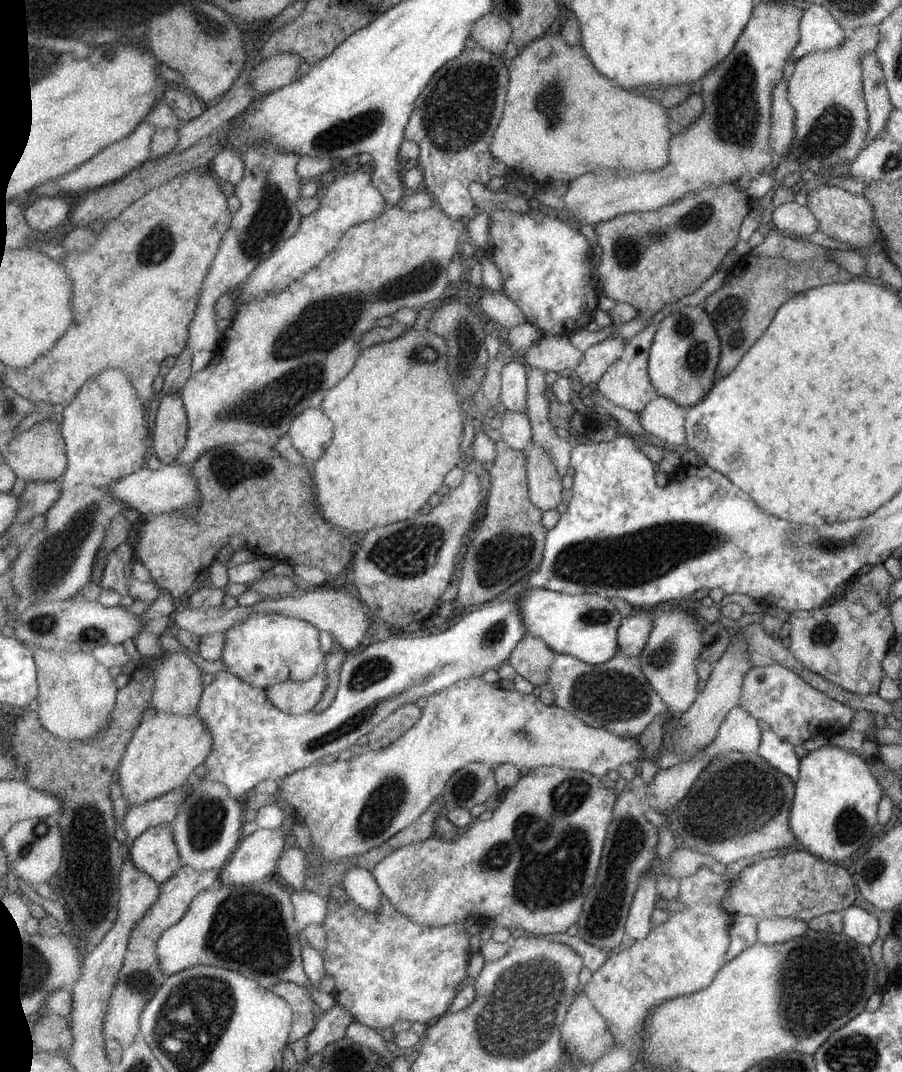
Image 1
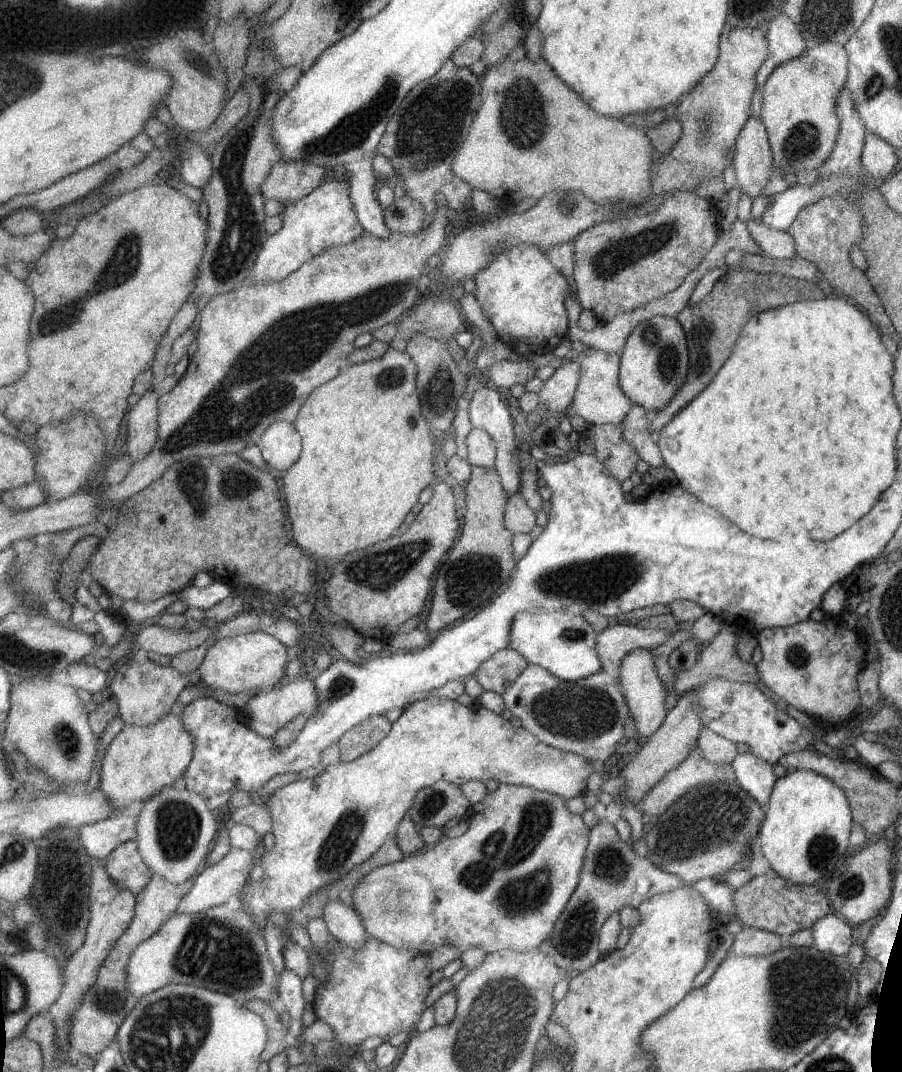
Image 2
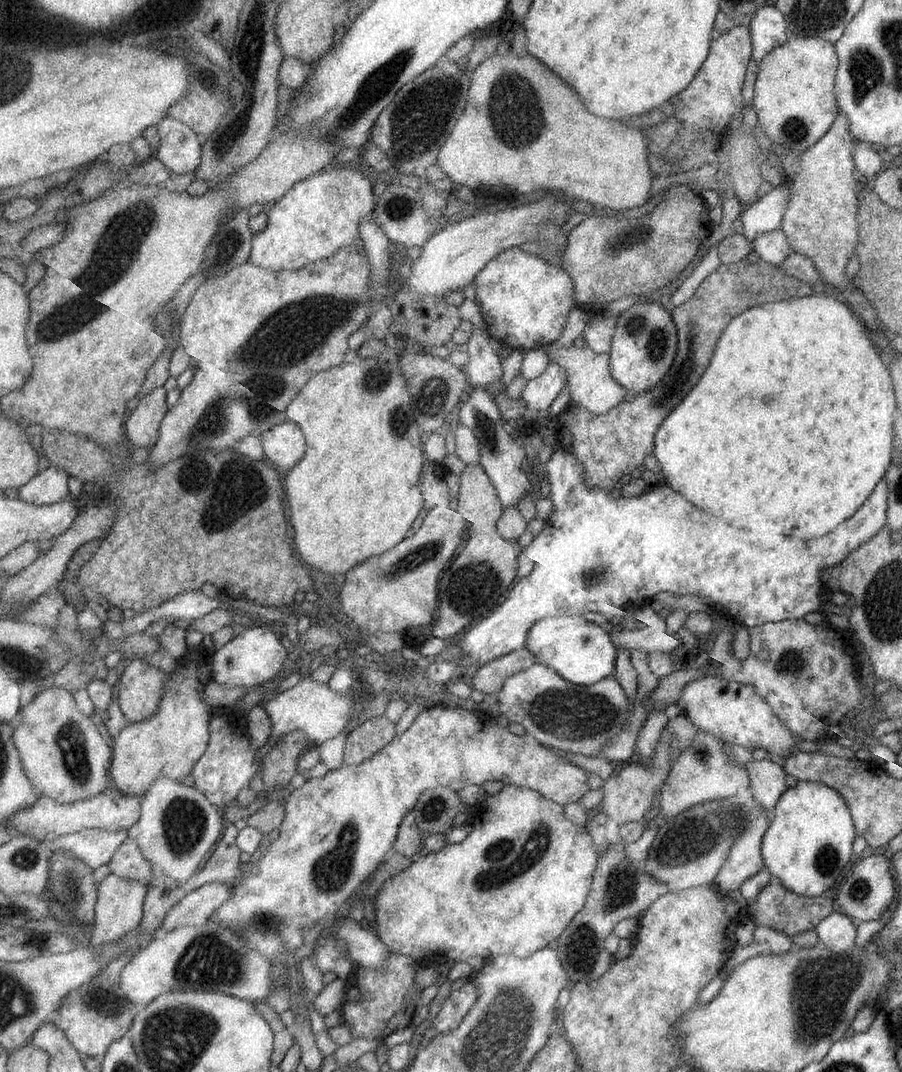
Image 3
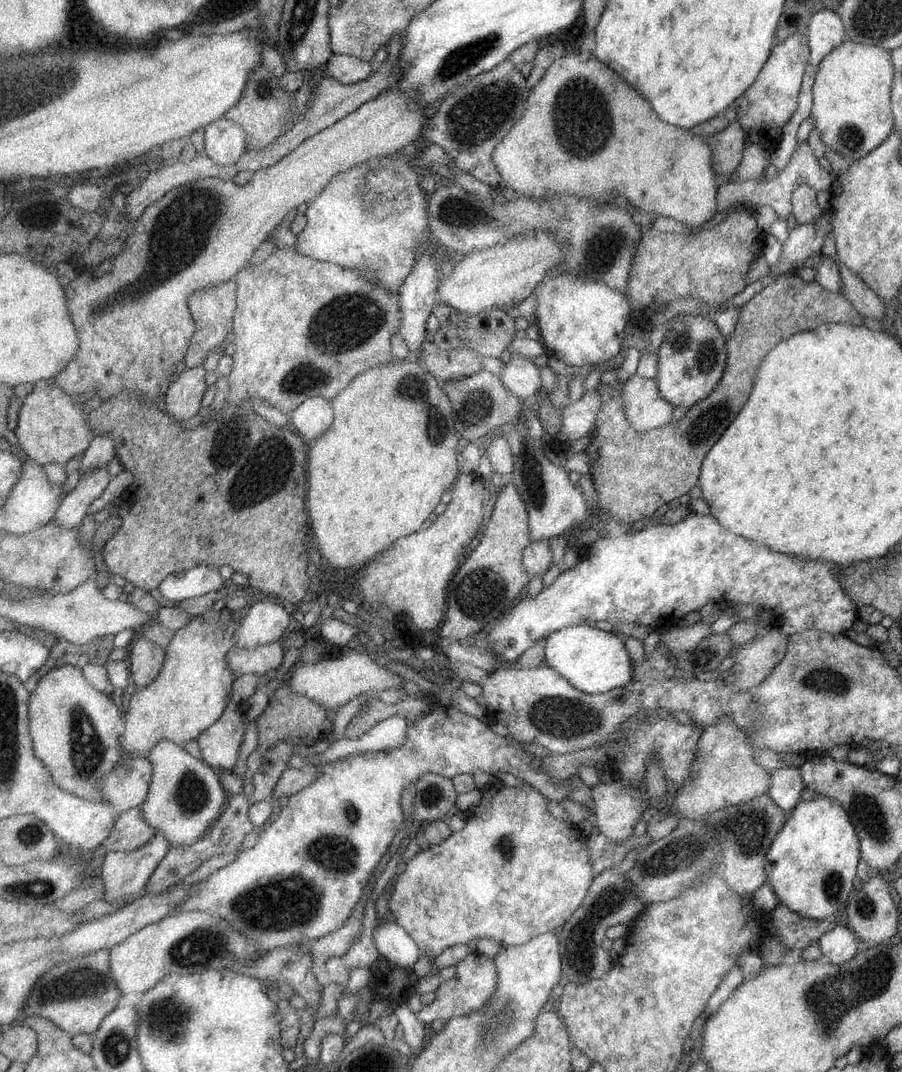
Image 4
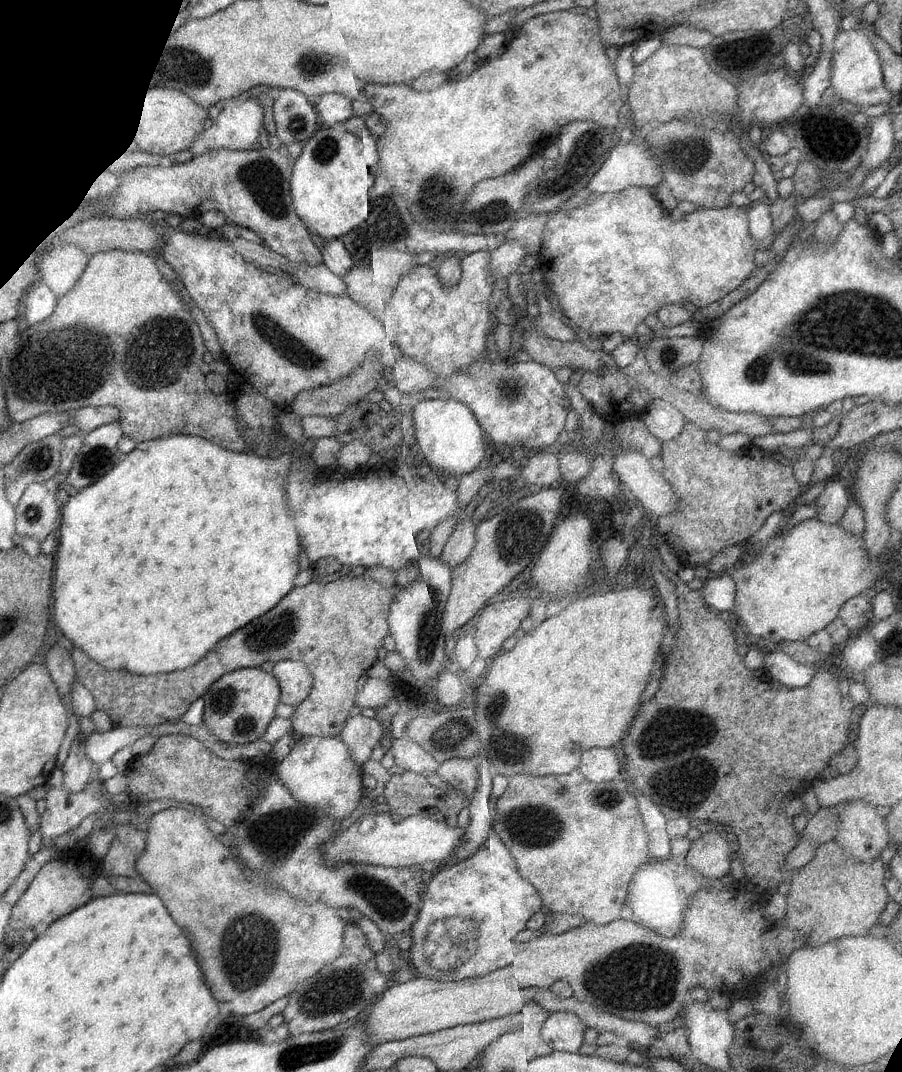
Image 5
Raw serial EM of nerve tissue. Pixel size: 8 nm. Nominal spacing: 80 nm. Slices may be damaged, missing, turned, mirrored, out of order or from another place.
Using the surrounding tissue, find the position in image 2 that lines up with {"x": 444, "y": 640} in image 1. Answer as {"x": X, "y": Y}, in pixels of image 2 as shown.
{"x": 418, "y": 658}

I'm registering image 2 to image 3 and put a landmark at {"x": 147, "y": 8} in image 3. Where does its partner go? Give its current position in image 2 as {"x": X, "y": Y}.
{"x": 155, "y": 13}

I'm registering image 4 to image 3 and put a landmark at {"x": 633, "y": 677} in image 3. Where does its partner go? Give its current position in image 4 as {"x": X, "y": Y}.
{"x": 644, "y": 685}

